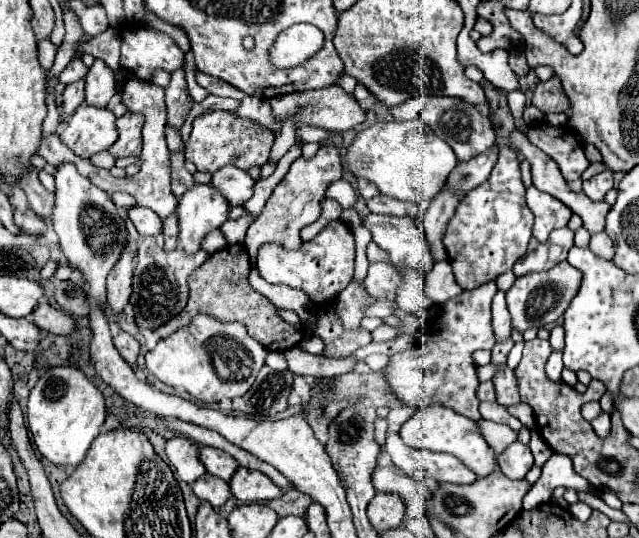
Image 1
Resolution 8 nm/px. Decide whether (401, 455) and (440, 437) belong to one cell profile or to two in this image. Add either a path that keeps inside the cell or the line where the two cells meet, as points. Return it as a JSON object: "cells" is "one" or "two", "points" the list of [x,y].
{"cells":"two","points":[[399,433],[402,441],[407,446],[415,447],[419,450],[454,455],[479,478]]}

